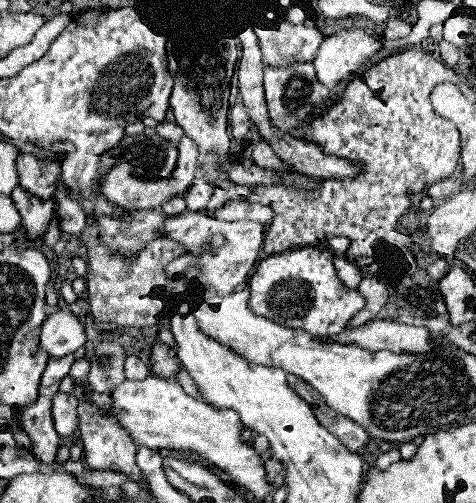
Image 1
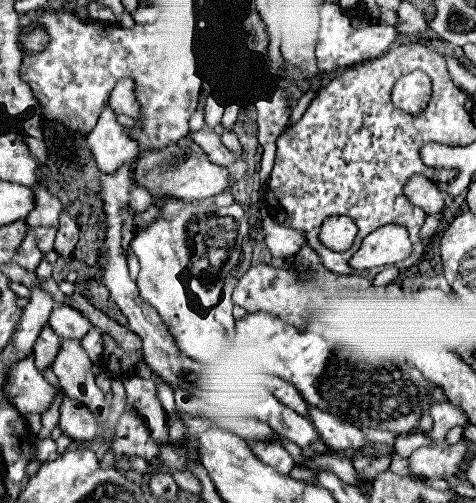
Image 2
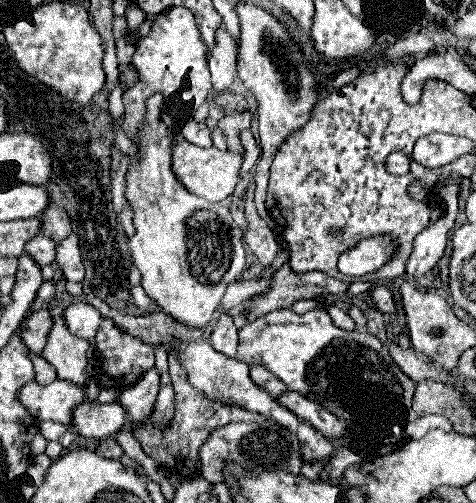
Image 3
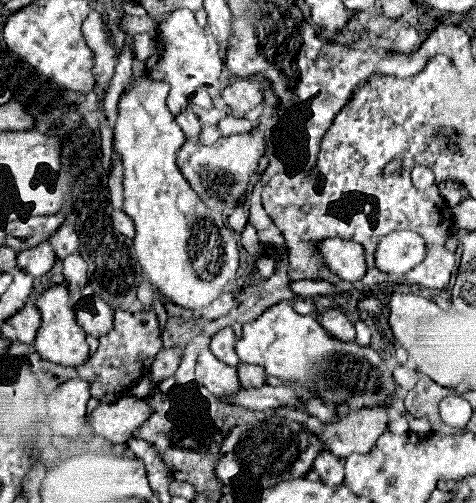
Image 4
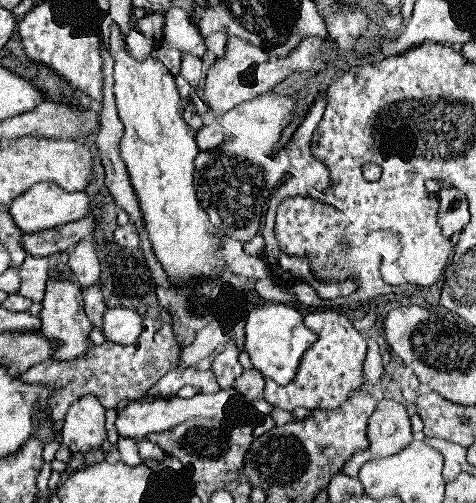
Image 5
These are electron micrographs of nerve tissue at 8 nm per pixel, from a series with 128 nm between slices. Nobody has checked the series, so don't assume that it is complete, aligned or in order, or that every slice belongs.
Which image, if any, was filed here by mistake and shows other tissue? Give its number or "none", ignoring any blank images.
none

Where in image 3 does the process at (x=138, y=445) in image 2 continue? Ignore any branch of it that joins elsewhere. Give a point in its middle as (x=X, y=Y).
(x=139, y=400)

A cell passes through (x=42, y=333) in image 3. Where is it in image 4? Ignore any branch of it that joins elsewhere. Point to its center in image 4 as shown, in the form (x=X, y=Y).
(x=23, y=328)

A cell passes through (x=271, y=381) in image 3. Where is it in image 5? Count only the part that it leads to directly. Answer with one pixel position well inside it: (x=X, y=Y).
(x=251, y=383)

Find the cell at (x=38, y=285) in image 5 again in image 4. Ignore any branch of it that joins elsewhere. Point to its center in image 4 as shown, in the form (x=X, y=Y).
(x=39, y=261)

